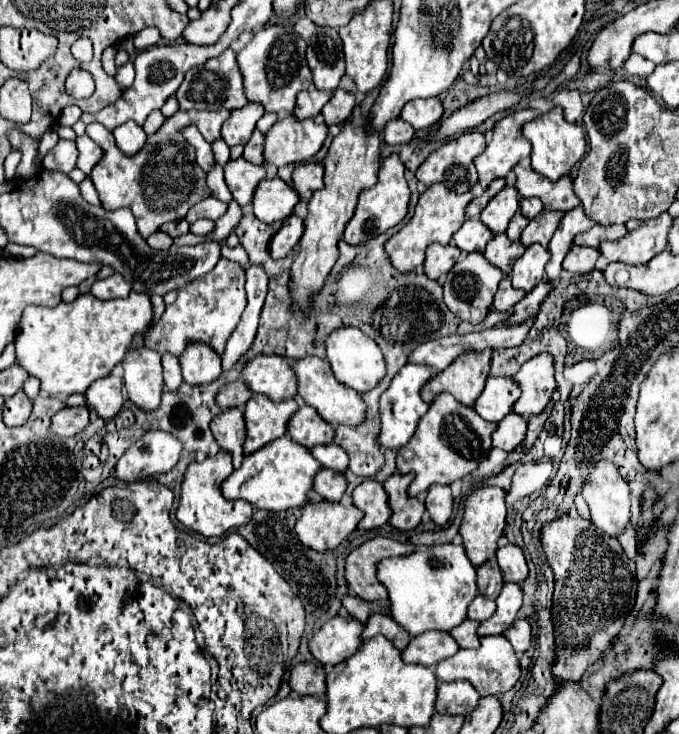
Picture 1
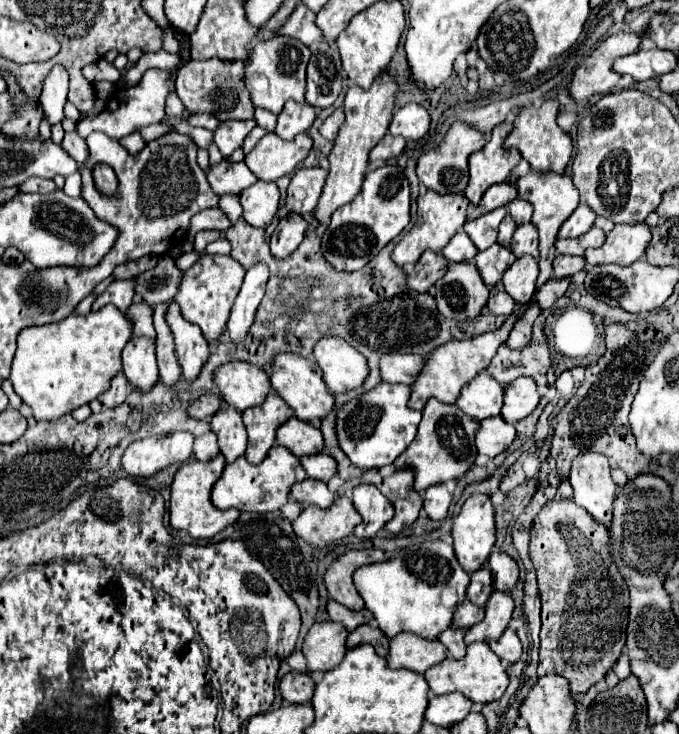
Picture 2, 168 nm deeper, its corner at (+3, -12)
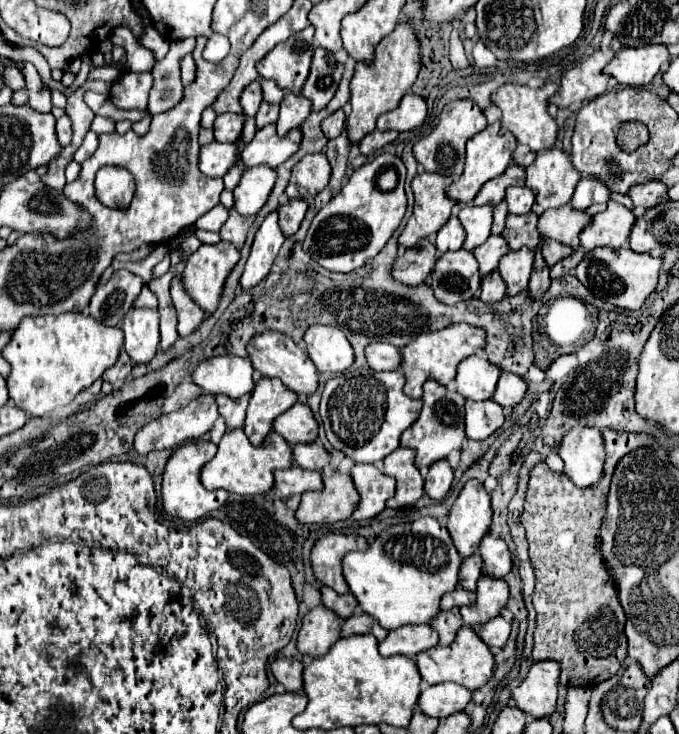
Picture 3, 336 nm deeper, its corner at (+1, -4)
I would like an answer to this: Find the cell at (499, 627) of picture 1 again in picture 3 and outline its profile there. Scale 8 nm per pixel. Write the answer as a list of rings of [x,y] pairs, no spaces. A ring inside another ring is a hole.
[[[482,576],[482,580],[478,580],[478,590],[476,590],[476,604],[472,608],[462,608],[460,614],[464,618],[464,624],[468,626],[476,626],[476,624],[484,624],[492,618],[496,618],[508,604],[508,584],[504,580],[494,580],[490,576]]]

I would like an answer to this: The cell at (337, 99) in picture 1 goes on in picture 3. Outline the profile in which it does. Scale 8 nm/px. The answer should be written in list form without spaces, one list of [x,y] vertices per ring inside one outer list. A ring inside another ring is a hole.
[[[342,108],[336,110],[334,114],[330,114],[328,118],[324,118],[324,120],[322,120],[322,132],[324,132],[324,136],[326,136],[326,138],[336,138],[336,136],[340,136],[342,130],[344,130],[344,120],[346,120],[346,114],[344,114]]]

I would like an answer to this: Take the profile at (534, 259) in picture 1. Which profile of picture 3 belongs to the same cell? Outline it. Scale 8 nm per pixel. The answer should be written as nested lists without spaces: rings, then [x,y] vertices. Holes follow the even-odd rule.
[[[528,248],[520,250],[510,250],[502,260],[500,260],[500,276],[506,282],[508,294],[516,296],[522,290],[528,288],[530,282],[530,272],[532,272],[532,262],[534,262],[534,252]]]

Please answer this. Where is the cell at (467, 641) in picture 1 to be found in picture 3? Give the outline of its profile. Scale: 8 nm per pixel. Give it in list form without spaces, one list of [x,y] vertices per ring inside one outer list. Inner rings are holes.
[[[454,608],[452,612],[440,612],[432,624],[432,628],[440,634],[440,644],[448,646],[456,640],[458,630],[462,628],[462,616],[460,610]]]

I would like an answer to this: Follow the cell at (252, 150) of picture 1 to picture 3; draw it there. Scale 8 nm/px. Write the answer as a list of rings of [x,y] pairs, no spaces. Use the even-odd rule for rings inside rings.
[[[262,102],[260,110],[256,114],[256,128],[264,128],[266,124],[276,122],[276,118],[278,118],[278,106],[272,106],[272,104]]]

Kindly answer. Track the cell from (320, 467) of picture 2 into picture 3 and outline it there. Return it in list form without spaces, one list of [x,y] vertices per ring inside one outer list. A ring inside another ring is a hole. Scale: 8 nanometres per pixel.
[[[320,442],[294,446],[292,452],[294,452],[294,462],[298,466],[302,466],[304,470],[314,470],[314,472],[322,472],[332,458],[330,452]]]

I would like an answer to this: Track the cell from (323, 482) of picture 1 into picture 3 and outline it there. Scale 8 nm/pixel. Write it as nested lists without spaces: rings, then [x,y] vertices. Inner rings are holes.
[[[292,466],[290,470],[276,472],[276,488],[282,492],[284,498],[290,496],[300,496],[308,490],[322,490],[322,476],[318,472],[304,470],[300,466]]]

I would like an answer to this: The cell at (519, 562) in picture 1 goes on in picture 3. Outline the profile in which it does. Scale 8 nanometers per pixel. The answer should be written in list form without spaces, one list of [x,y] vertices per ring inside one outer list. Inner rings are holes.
[[[486,536],[480,544],[480,556],[484,560],[482,574],[490,578],[504,578],[512,570],[512,556],[504,540]]]

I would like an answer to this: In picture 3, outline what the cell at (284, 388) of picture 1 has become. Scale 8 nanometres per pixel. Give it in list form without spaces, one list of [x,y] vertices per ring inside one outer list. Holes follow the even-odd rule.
[[[216,356],[198,364],[192,380],[200,388],[204,388],[204,392],[226,394],[236,400],[252,392],[254,388],[252,374],[254,374],[254,368],[248,358]]]

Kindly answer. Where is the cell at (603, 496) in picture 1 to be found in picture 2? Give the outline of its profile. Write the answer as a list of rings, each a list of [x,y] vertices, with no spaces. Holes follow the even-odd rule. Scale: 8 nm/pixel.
[[[596,452],[576,456],[576,460],[572,460],[568,482],[574,488],[574,502],[586,508],[598,522],[608,528],[618,486],[610,478],[606,456]]]

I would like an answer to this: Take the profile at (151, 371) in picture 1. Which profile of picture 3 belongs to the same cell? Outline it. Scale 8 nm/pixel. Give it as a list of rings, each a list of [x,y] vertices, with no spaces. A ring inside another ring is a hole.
[[[132,308],[122,324],[124,330],[124,350],[134,364],[148,364],[160,344],[158,330],[158,310]]]

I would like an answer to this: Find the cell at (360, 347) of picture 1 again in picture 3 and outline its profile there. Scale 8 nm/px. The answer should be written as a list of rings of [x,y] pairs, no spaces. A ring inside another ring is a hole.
[[[310,326],[304,334],[304,344],[318,372],[342,374],[354,364],[354,348],[350,346],[344,332],[336,326]]]

